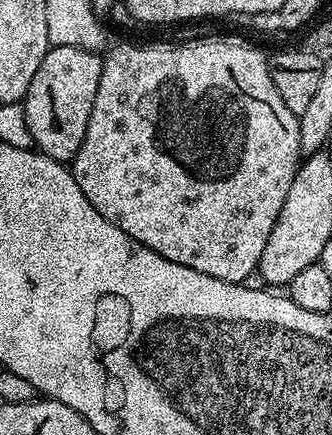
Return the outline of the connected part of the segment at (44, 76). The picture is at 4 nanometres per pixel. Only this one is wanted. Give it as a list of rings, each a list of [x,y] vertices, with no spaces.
[[[55,43],[44,54],[44,62],[28,86],[22,109],[32,130],[37,151],[53,160],[73,161],[84,142],[88,130],[88,118],[92,118],[92,102],[96,102],[96,86],[100,86],[103,57],[76,46]]]

